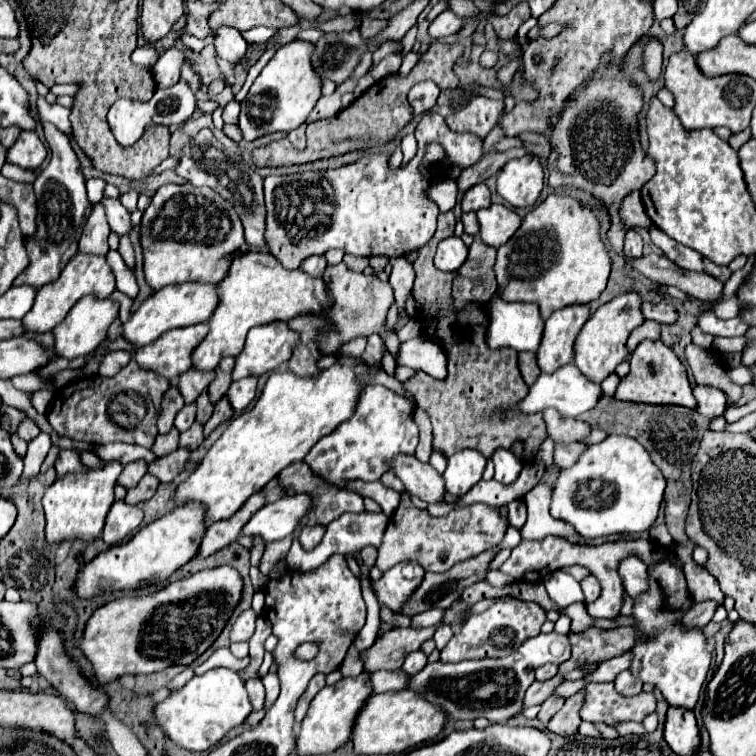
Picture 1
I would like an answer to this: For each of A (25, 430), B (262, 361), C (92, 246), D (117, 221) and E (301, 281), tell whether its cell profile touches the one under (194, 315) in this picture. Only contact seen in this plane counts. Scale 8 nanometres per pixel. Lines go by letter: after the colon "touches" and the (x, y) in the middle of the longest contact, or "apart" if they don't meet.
A: apart
B: apart
C: apart
D: apart
E: touches (214, 305)

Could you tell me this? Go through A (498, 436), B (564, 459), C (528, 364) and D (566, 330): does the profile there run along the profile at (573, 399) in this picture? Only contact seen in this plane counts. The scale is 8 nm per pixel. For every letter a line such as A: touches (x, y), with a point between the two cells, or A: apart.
A: touches (526, 414)
B: apart
C: touches (535, 380)
D: touches (556, 369)

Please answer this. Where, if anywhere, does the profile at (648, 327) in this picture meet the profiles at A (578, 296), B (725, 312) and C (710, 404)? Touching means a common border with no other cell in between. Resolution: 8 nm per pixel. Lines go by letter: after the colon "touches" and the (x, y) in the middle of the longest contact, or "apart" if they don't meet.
A: apart
B: apart
C: apart

